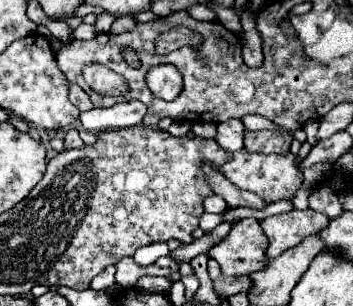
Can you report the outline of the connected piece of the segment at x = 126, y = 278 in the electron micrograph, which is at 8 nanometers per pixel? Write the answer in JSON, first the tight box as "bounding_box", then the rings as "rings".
{"bounding_box":[115,258,181,288],"rings":[[[123,258],[119,264],[115,264],[117,268],[117,274],[115,274],[115,282],[121,286],[121,288],[127,288],[127,286],[135,286],[135,282],[141,278],[141,276],[163,276],[170,277],[172,280],[178,281],[181,279],[181,274],[172,272],[170,268],[160,268],[151,264],[151,266],[137,266],[133,258]]]}

